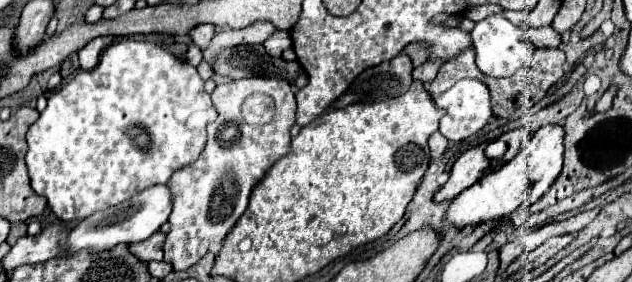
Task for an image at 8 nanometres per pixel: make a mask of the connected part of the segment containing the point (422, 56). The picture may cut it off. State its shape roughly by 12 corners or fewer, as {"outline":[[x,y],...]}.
{"outline":[[409,44],[401,54],[411,56],[415,66],[429,58],[423,44]]}

